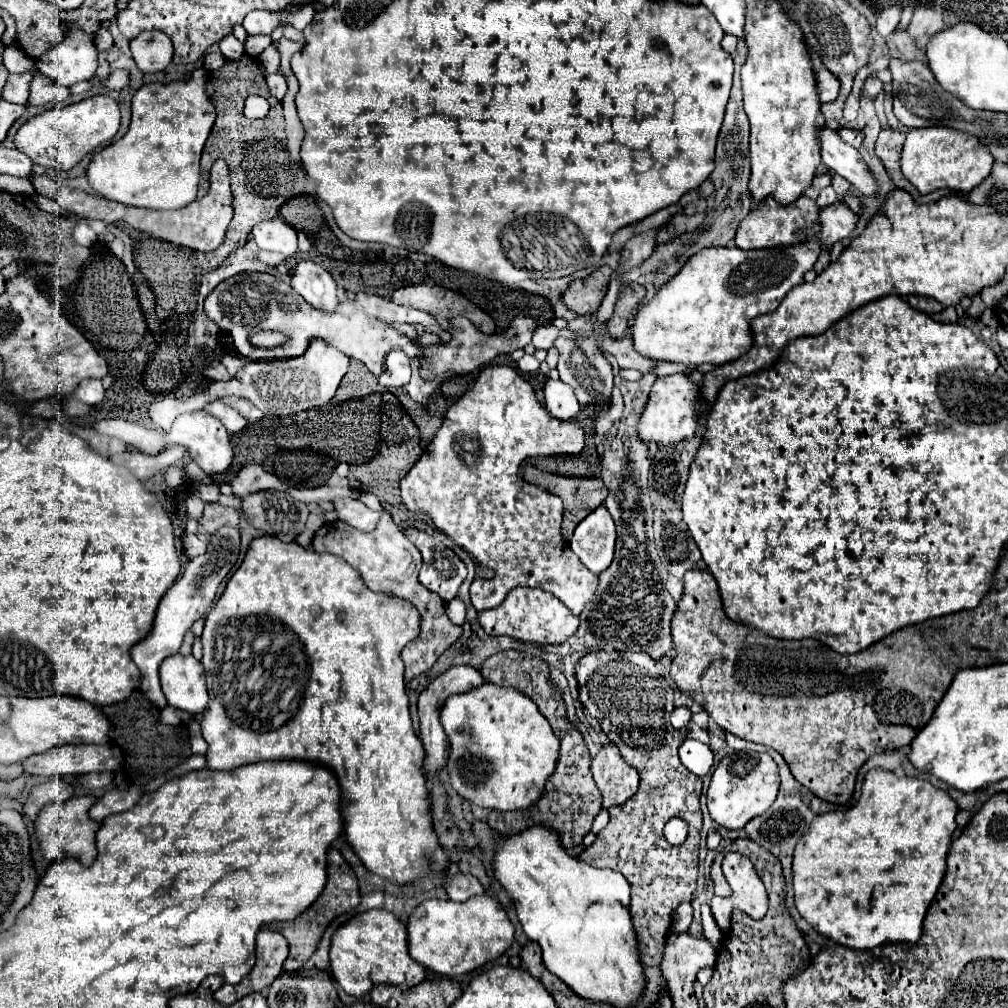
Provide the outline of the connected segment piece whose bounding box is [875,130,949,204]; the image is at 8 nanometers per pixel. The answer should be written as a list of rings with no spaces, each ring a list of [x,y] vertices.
[[[881,130],[879,138],[875,142],[875,154],[883,162],[883,166],[885,166],[887,174],[889,174],[889,178],[893,180],[893,184],[897,188],[909,192],[915,198],[915,202],[919,202],[919,204],[935,202],[935,200],[943,198],[945,194],[949,194],[947,190],[939,190],[939,192],[931,192],[931,194],[923,196],[913,188],[913,184],[901,174],[901,168],[899,168],[899,156],[901,156],[903,142],[905,142],[905,132],[899,132],[899,130]]]

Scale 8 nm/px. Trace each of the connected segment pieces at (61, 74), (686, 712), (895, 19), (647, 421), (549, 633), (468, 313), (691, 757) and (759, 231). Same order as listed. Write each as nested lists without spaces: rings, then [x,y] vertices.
[[[73,26],[49,52],[37,60],[37,70],[63,86],[73,86],[95,76],[97,54],[93,34]]]
[[[681,706],[681,708],[675,708],[673,714],[671,714],[671,724],[675,728],[685,728],[689,722],[691,722],[691,710],[687,706]]]
[[[899,4],[897,6],[889,6],[879,14],[879,18],[875,22],[875,30],[881,36],[889,36],[895,30],[895,26],[899,24],[899,18],[901,18],[901,6]]]
[[[671,374],[671,376],[657,378],[657,382],[653,384],[653,390],[651,390],[647,408],[637,424],[639,436],[647,444],[655,442],[659,446],[671,446],[685,438],[695,436],[697,428],[701,426],[701,416],[705,414],[705,412],[701,412],[703,402],[699,396],[701,396],[701,386],[695,384],[687,374]]]
[[[527,586],[513,588],[501,606],[481,610],[478,613],[478,620],[483,624],[485,632],[491,636],[507,634],[515,640],[537,644],[557,644],[561,640],[567,640],[579,626],[579,616],[567,610],[567,606],[559,598],[541,588],[527,588]]]
[[[425,282],[404,285],[393,292],[391,300],[401,306],[425,310],[425,312],[433,314],[435,318],[449,320],[449,318],[465,316],[473,324],[483,328],[483,332],[487,332],[487,334],[495,332],[495,322],[487,312],[483,312],[473,302],[469,302],[465,296],[461,296],[453,290],[447,290],[443,286],[437,286],[436,283],[433,286]]]
[[[685,740],[679,748],[679,758],[683,766],[697,776],[707,776],[711,766],[713,766],[713,752],[709,744],[703,744],[699,740]]]
[[[767,196],[761,200],[757,208],[753,208],[741,220],[735,234],[735,246],[739,246],[741,250],[753,250],[753,248],[771,248],[779,244],[799,244],[803,240],[809,240],[815,232],[819,232],[817,214],[819,214],[819,206],[815,204],[815,200],[807,196],[799,196],[793,204],[787,204],[787,206]]]

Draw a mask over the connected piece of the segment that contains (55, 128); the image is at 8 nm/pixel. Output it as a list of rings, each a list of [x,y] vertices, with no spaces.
[[[91,96],[77,104],[45,110],[43,114],[29,118],[15,134],[15,146],[19,152],[27,154],[39,166],[53,170],[69,170],[85,154],[109,142],[117,134],[117,130],[119,130],[117,102],[111,96]]]

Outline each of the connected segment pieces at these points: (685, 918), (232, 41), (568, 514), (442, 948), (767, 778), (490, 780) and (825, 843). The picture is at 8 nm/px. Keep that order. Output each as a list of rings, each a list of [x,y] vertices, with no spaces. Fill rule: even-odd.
[[[681,904],[681,906],[673,912],[673,920],[671,920],[671,926],[669,926],[667,936],[687,932],[689,926],[691,926],[691,920],[693,920],[693,908],[691,908],[691,904]]]
[[[233,34],[221,38],[219,48],[221,48],[221,54],[229,60],[239,60],[243,56],[243,44]]]
[[[535,466],[523,470],[523,478],[543,490],[557,494],[563,500],[563,540],[569,540],[575,526],[607,498],[607,486],[601,478],[567,478],[559,474],[547,474]]]
[[[489,894],[471,896],[467,902],[461,902],[461,904],[451,902],[451,900],[435,900],[435,898],[427,900],[413,910],[407,922],[407,930],[409,930],[409,952],[413,960],[449,978],[473,972],[475,968],[485,966],[489,960],[493,962],[495,958],[499,958],[513,944],[513,934],[515,934],[515,928],[511,920],[507,918],[503,904]]]
[[[731,752],[727,754],[711,776],[707,790],[707,808],[711,818],[729,830],[743,828],[751,818],[763,814],[777,798],[777,764],[767,752]]]
[[[485,682],[465,694],[449,696],[441,708],[441,724],[451,746],[447,760],[449,778],[461,798],[491,810],[521,810],[539,800],[539,792],[543,790],[547,776],[551,776],[555,770],[555,760],[559,758],[559,740],[531,698],[511,688]]]
[[[883,768],[869,770],[859,802],[849,810],[815,816],[807,834],[795,846],[791,866],[795,908],[813,930],[847,948],[873,950],[881,944],[917,942],[923,932],[925,912],[945,874],[945,858],[957,828],[955,814],[955,800],[931,782],[897,778]]]

